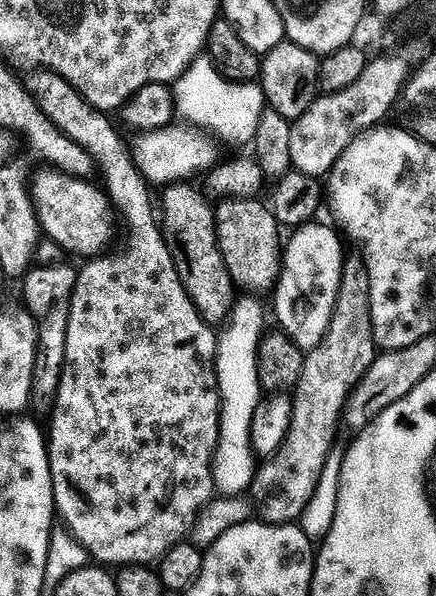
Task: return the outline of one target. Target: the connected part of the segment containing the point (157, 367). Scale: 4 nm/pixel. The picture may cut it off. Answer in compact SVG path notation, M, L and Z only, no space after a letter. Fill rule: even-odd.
M38 69L38 72L34 75L34 84L29 84L28 90L31 95L33 95L34 100L38 103L38 108L41 109L46 116L51 119L54 124L56 124L63 133L68 136L72 141L76 141L76 145L80 145L85 149L95 162L104 170L106 170L106 183L105 186L108 188L108 194L110 197L111 204L119 216L122 215L126 218L127 223L130 225L130 235L134 240L130 243L130 249L123 253L123 255L114 255L111 259L106 259L107 257L94 257L89 260L90 263L86 268L81 268L78 271L78 280L74 286L74 296L70 302L70 316L68 317L68 337L66 338L66 360L62 366L62 380L58 386L58 398L52 408L52 416L54 415L54 421L50 425L50 431L48 427L48 450L50 452L50 476L54 482L54 505L57 514L62 517L65 526L68 528L70 534L74 536L75 539L81 543L89 554L93 556L99 564L110 565L106 563L118 563L117 565L154 565L161 560L162 556L174 546L175 542L183 538L182 535L186 531L186 526L188 528L191 526L192 520L195 518L196 513L201 512L204 507L211 500L215 498L216 488L214 485L214 451L218 448L218 438L220 437L220 421L222 420L222 398L218 392L218 341L219 336L216 334L215 328L211 327L210 324L205 323L200 317L200 313L196 309L194 302L188 297L188 293L184 289L184 285L180 281L178 276L178 270L176 265L172 261L172 253L168 249L165 239L162 238L162 229L159 220L156 218L156 207L150 204L150 191L151 188L148 186L146 179L143 178L141 172L138 171L136 164L134 163L133 156L131 152L122 145L121 139L118 137L117 131L114 129L113 125L110 124L111 116L109 114L103 113L92 106L87 99L81 95L75 87L68 85L68 81L64 81L60 78L54 70L51 69Z

